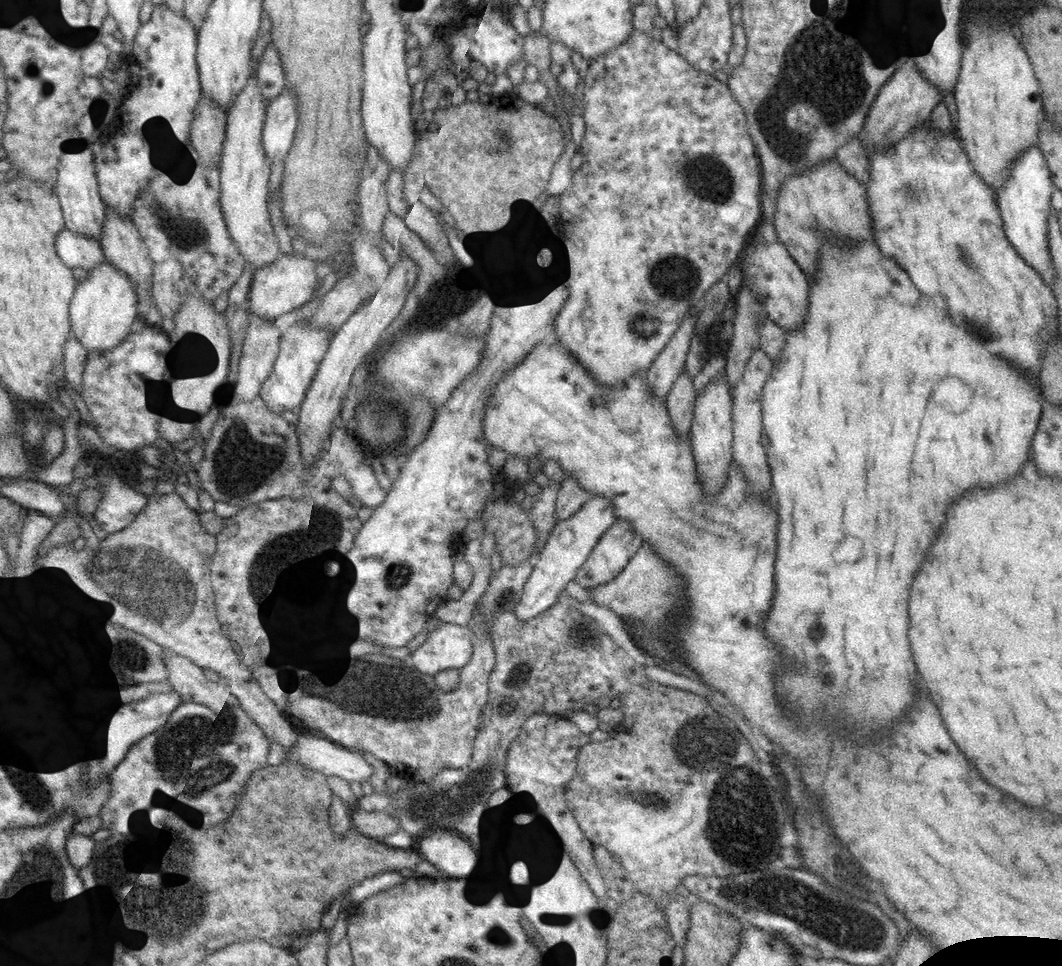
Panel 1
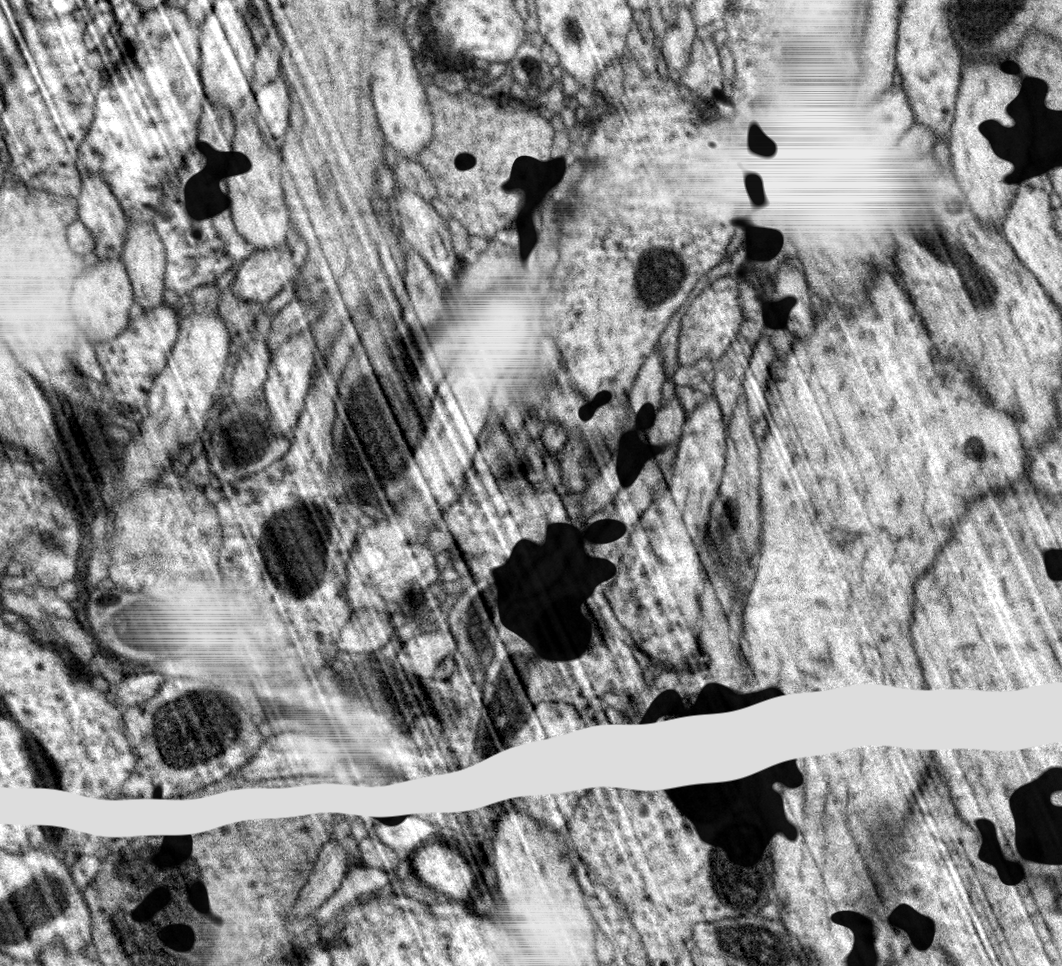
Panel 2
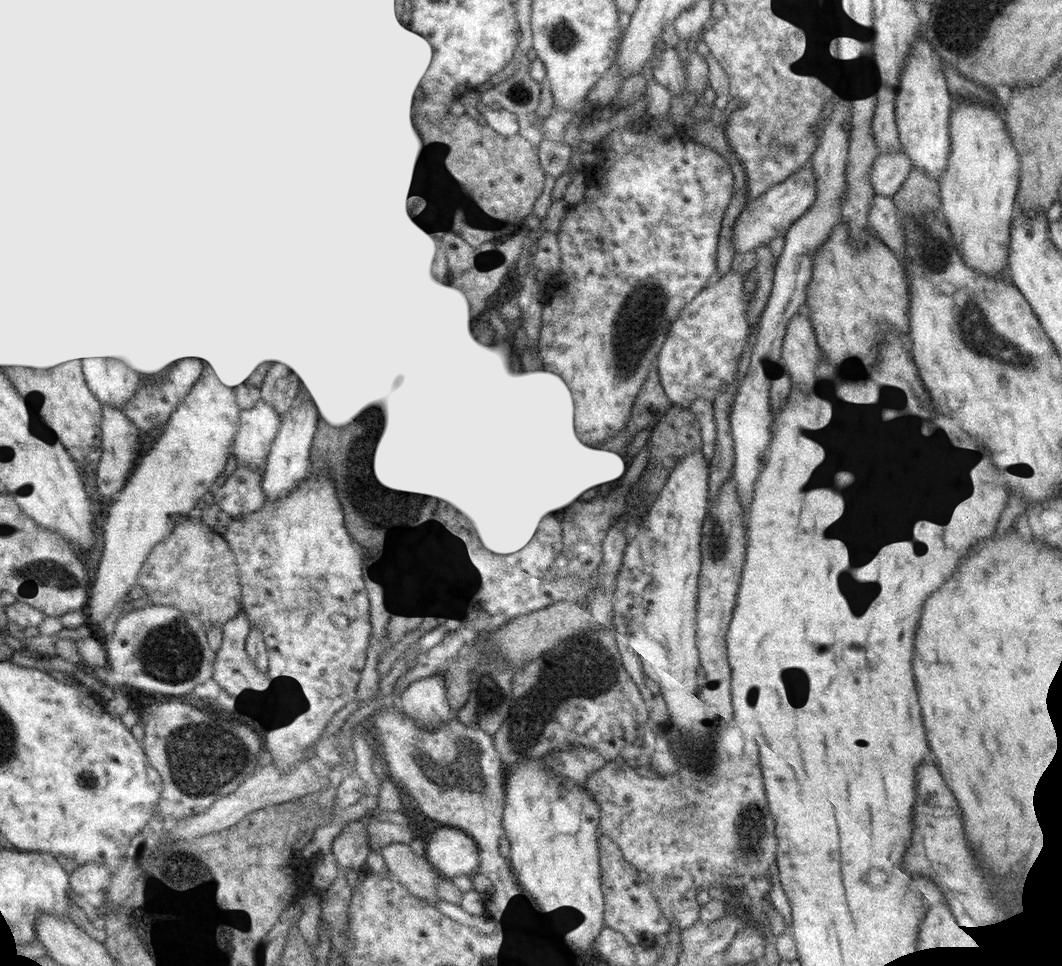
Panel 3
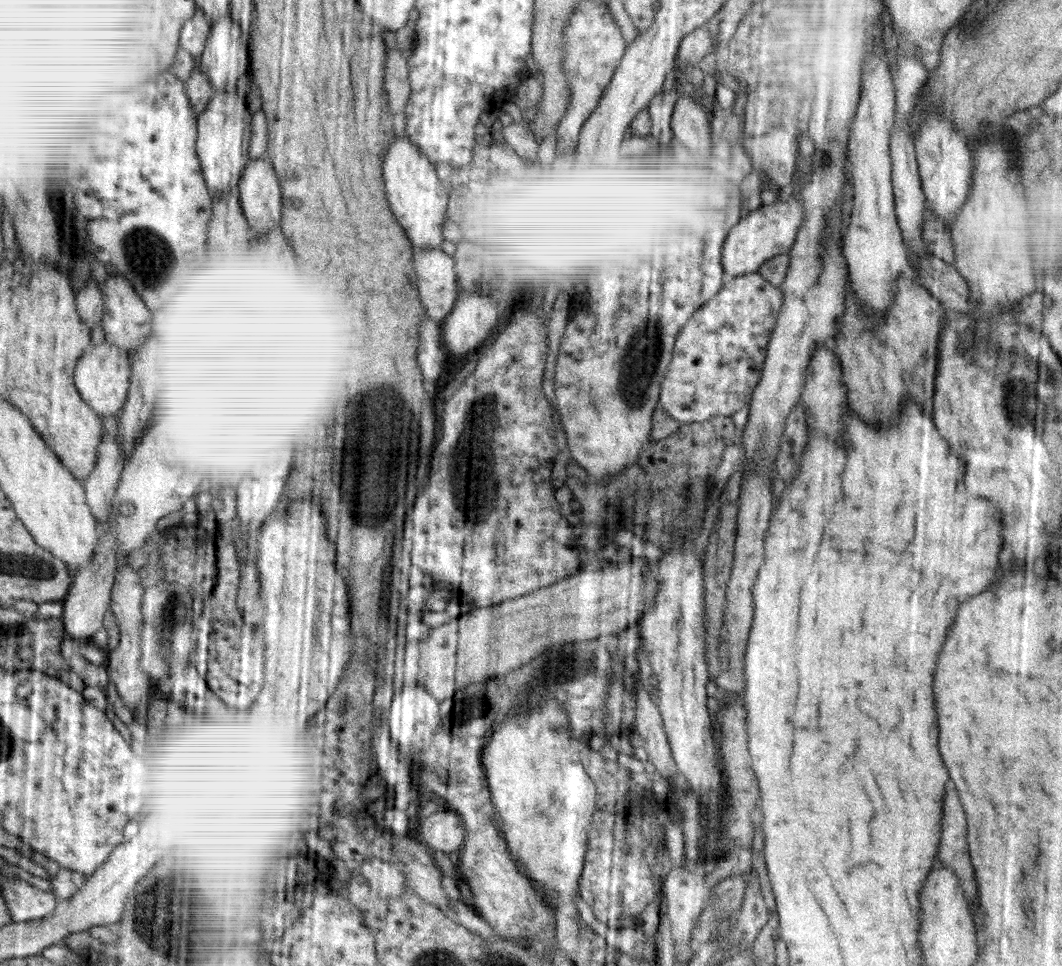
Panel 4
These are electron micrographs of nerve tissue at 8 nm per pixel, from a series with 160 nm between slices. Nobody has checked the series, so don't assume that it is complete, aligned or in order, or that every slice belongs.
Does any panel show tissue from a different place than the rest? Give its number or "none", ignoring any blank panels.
none

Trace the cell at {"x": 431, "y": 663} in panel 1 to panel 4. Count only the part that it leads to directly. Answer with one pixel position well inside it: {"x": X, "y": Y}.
{"x": 412, "y": 718}

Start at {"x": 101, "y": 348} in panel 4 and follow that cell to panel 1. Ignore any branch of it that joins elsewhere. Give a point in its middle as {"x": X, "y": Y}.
{"x": 101, "y": 314}

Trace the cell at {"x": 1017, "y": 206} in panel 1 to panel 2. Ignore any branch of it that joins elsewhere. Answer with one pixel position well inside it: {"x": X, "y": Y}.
{"x": 1028, "y": 226}

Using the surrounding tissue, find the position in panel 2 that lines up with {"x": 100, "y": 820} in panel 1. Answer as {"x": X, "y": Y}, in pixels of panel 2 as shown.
{"x": 104, "y": 791}

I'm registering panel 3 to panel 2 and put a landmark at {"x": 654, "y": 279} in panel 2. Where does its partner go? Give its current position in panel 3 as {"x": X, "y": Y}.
{"x": 644, "y": 295}

